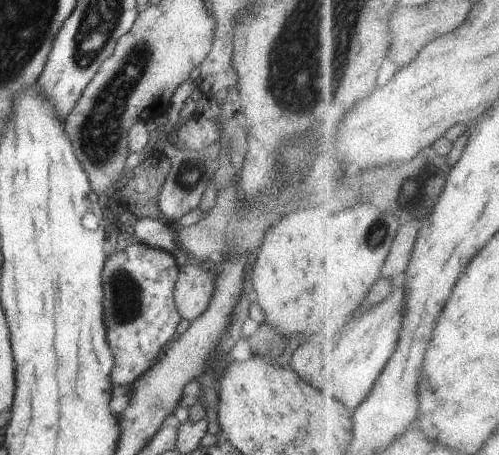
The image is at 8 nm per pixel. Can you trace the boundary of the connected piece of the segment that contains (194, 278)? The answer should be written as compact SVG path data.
M195 262L181 265L174 300L183 320L192 322L207 309L214 292L215 276L212 271L203 271Z

